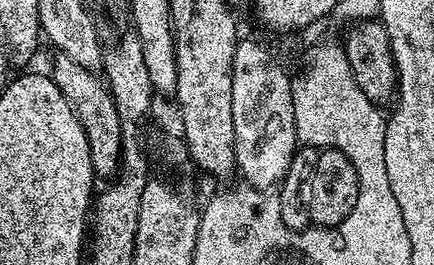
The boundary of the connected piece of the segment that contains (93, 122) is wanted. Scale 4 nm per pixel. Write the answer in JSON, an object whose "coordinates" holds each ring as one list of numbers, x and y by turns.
{"coordinates":[[57,52,52,61,50,76,55,85,62,91,66,103,76,112,82,131,86,131,86,143,90,147,90,163,97,178,115,178,120,167,122,152,122,123,118,119,118,109,114,107,112,92,107,84,95,72,86,70,68,54]]}

